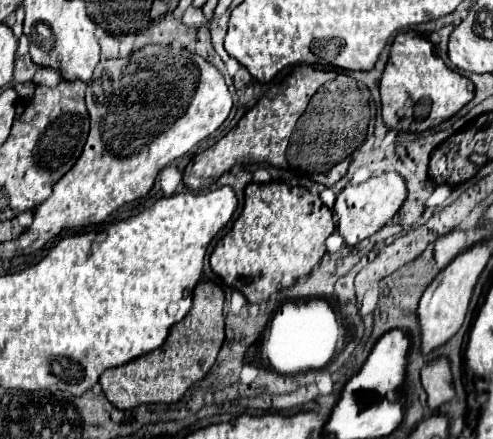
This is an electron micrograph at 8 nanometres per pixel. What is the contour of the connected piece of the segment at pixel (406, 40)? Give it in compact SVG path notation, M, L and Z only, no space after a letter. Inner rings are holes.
M404 32L392 42L390 60L380 78L380 96L382 118L390 130L424 132L464 108L474 98L474 84L444 64L442 58L434 54L430 40L416 32ZM408 98L412 98L412 106L406 104Z

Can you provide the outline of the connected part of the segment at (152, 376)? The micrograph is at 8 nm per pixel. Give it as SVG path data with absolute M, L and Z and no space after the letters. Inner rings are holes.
M200 282L194 290L194 306L190 314L170 330L166 346L136 358L120 368L110 368L100 376L106 398L120 410L140 404L174 404L186 390L202 380L214 366L224 344L224 290L214 282Z

